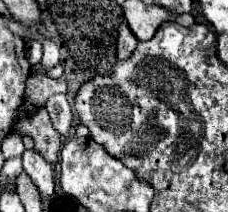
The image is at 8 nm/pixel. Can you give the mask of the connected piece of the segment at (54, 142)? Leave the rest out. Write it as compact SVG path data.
M42 106L36 110L36 114L28 120L28 124L16 124L16 130L20 134L28 134L34 138L34 148L48 160L56 164L58 152L62 148L62 136L52 126L52 120L48 116L48 110Z

